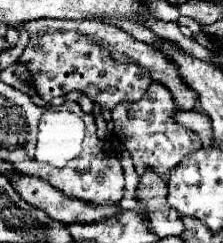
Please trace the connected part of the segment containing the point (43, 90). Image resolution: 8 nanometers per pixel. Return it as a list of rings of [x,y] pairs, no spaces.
[[[54,31],[42,33],[42,37],[30,37],[18,61],[26,65],[28,73],[34,77],[36,93],[48,103],[54,97],[68,95],[70,91],[80,91],[88,95],[96,105],[100,105],[100,109],[112,111],[120,103],[134,103],[142,99],[146,89],[154,81],[150,73],[138,63],[114,61],[110,53],[102,49],[102,45],[74,31]]]

